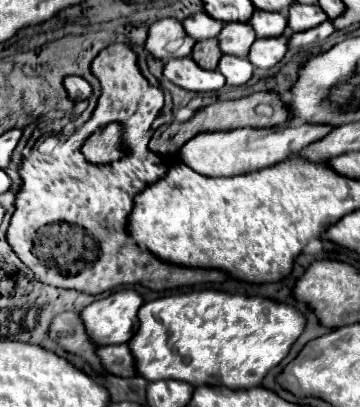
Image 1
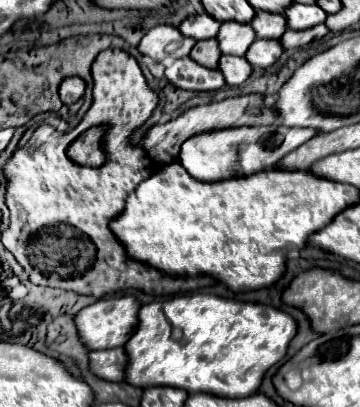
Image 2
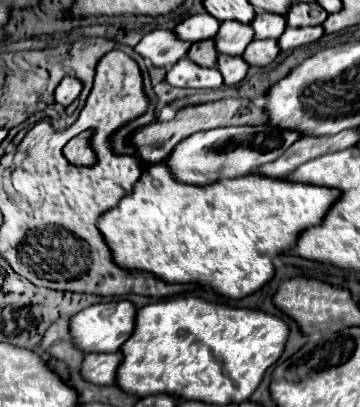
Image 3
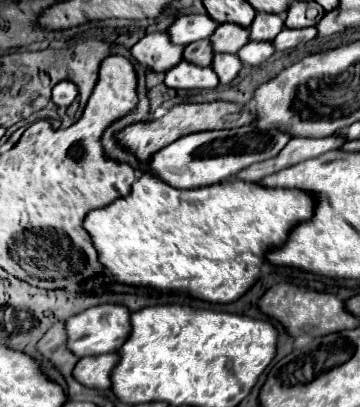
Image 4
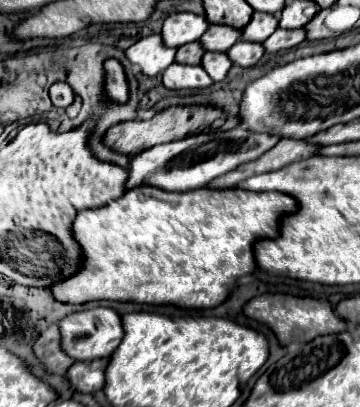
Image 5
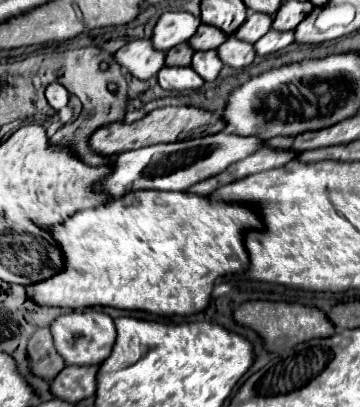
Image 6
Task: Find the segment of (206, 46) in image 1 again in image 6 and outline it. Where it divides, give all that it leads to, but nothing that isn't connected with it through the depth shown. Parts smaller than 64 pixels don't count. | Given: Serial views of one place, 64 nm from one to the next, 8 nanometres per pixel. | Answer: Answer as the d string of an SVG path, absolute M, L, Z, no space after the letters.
M188 42L178 44L176 48L168 50L166 66L190 66L192 64L192 48Z

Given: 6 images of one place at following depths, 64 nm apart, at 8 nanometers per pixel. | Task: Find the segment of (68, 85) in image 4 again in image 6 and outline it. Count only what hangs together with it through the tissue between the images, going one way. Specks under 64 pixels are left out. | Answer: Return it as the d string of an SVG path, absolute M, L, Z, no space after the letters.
M54 82L54 84L50 84L50 86L46 88L46 98L48 98L48 102L50 102L50 106L52 106L54 110L60 110L60 108L64 108L64 106L68 104L70 94L68 94L68 90L66 90L62 84Z

